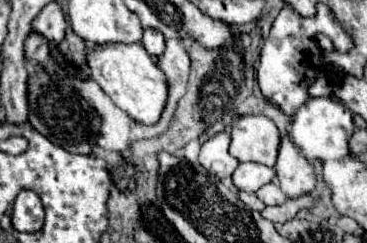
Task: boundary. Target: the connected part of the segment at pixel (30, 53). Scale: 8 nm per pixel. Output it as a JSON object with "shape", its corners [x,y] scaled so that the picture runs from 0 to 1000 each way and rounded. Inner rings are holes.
{"shape":[[[79,140],[74,165],[68,165],[68,239],[101,255],[106,272],[128,272],[134,263],[134,181],[128,181],[128,165],[117,165],[117,148]]]}

